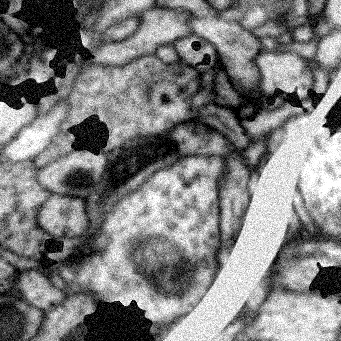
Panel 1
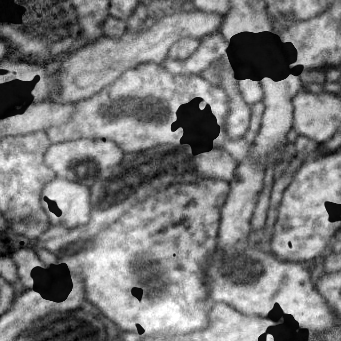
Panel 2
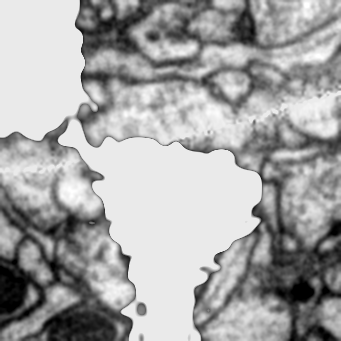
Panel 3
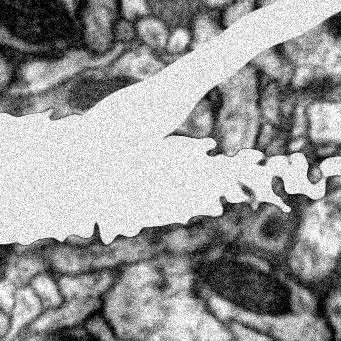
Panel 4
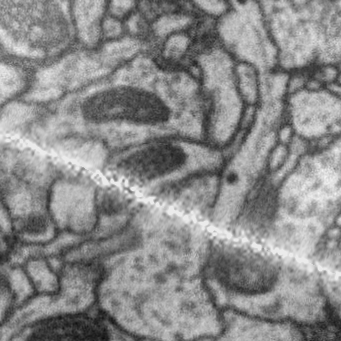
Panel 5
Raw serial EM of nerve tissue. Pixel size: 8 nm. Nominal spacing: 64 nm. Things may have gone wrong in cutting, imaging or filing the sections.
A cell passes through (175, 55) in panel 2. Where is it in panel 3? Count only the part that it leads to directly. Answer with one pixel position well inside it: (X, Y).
(160, 35)

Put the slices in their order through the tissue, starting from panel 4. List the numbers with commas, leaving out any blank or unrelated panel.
4, 5, 2, 1, 3

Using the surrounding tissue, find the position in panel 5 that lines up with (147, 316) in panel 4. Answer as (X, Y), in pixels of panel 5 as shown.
(149, 311)

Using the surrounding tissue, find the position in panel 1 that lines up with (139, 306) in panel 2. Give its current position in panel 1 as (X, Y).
(161, 299)

